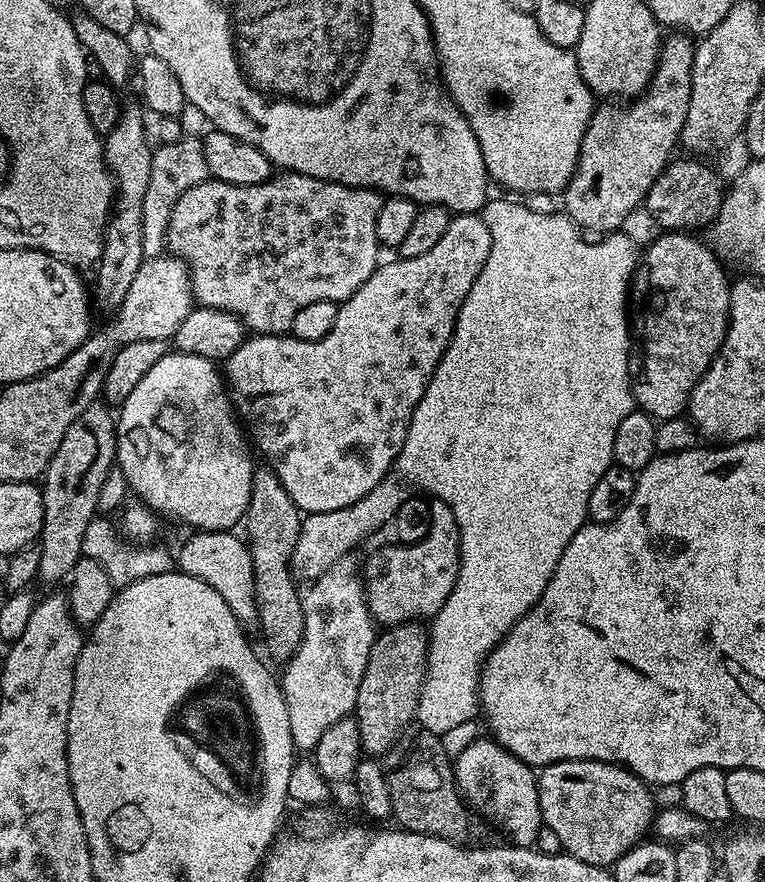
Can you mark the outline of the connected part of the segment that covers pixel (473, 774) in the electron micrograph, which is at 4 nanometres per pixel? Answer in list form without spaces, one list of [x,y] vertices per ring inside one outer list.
[[[480,738],[470,743],[454,762],[456,784],[465,801],[476,811],[495,822],[510,836],[515,847],[533,847],[543,827],[541,806],[538,802],[537,775],[535,771],[491,738]]]

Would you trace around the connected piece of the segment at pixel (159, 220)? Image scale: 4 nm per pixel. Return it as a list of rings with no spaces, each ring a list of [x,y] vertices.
[[[183,136],[180,139],[157,147],[153,151],[150,170],[150,185],[143,198],[143,250],[145,260],[165,255],[170,214],[178,197],[192,185],[209,177],[203,141],[197,137]]]

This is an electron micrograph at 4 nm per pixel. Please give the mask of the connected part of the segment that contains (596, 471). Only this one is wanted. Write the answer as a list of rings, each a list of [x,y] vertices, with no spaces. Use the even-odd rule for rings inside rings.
[[[489,199],[488,203],[482,209],[482,219],[484,227],[488,229],[488,239],[490,241],[490,254],[482,266],[482,274],[478,274],[478,282],[474,282],[474,286],[470,290],[470,294],[466,298],[466,302],[462,306],[462,310],[456,319],[456,333],[452,335],[452,341],[448,344],[448,349],[444,351],[444,357],[438,362],[436,372],[432,375],[432,380],[426,386],[426,394],[422,394],[422,402],[418,402],[418,406],[414,410],[414,418],[410,418],[410,430],[406,434],[406,442],[404,449],[400,451],[400,456],[396,459],[394,465],[395,475],[400,475],[402,479],[409,480],[412,484],[417,484],[421,493],[427,494],[429,497],[446,502],[446,506],[450,506],[450,510],[454,510],[454,518],[458,522],[458,530],[460,531],[460,569],[458,570],[458,578],[454,582],[454,590],[450,594],[450,598],[446,598],[446,602],[442,606],[442,610],[438,610],[436,615],[431,617],[430,631],[428,634],[428,669],[424,675],[424,685],[420,691],[420,701],[418,702],[418,710],[416,711],[415,723],[421,728],[430,730],[434,735],[444,738],[447,737],[447,732],[452,732],[455,728],[460,728],[463,724],[471,722],[475,716],[478,716],[478,693],[480,690],[480,669],[484,667],[484,660],[491,652],[498,647],[504,640],[504,635],[512,629],[538,602],[538,598],[546,590],[548,579],[554,574],[554,570],[558,566],[558,558],[562,558],[562,550],[566,550],[566,546],[570,546],[570,538],[574,538],[574,534],[588,520],[588,503],[590,502],[590,490],[594,490],[595,484],[598,483],[598,478],[602,478],[602,474],[606,474],[606,470],[612,467],[614,461],[612,451],[614,450],[614,433],[618,431],[619,424],[622,423],[622,418],[626,418],[626,414],[634,411],[634,397],[632,395],[633,373],[628,373],[628,312],[624,307],[628,304],[628,287],[632,284],[632,271],[635,270],[636,264],[638,268],[638,252],[636,256],[636,248],[632,245],[632,240],[628,236],[623,236],[623,231],[617,230],[611,234],[605,235],[597,244],[591,244],[588,240],[583,240],[581,229],[574,223],[567,214],[563,211],[557,212],[535,212],[532,208],[527,208],[524,204],[511,204],[508,200]]]

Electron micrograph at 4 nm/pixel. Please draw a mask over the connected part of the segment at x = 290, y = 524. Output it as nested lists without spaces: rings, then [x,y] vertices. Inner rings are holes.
[[[253,467],[252,489],[246,517],[246,525],[248,524],[246,543],[248,553],[252,555],[252,569],[256,574],[256,617],[260,630],[264,634],[264,644],[268,647],[269,654],[281,662],[291,660],[302,642],[304,633],[304,601],[301,589],[296,589],[298,580],[290,567],[292,555],[298,546],[301,523],[300,507],[296,505],[294,498],[290,498],[290,494],[286,494],[286,486],[282,486],[282,478],[278,478],[278,474],[274,474],[274,470],[270,467]]]

